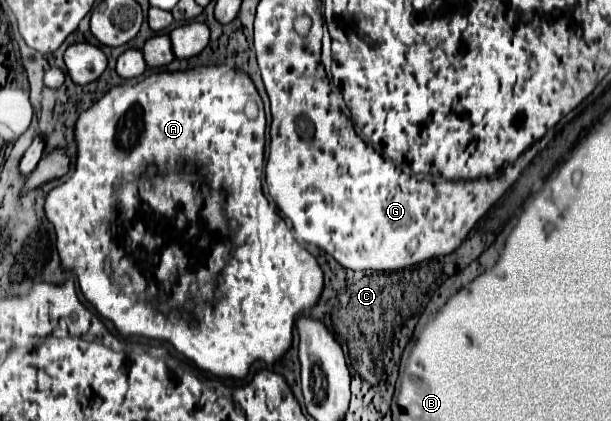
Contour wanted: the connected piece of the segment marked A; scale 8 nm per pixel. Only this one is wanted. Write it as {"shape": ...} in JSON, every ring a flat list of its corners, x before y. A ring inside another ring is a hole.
{"shape":[[210,66,200,70,186,72,162,72,150,74,140,82,126,82,122,86,106,92,96,104,92,104,86,112,80,114,74,134,78,140,78,158,72,176,50,190,46,198,46,216,56,228,58,238,58,254,62,266,74,270,78,276,78,284,86,296,86,300,104,316,112,318,116,328,124,334,142,334,148,338,168,340,174,344,178,352,186,358,194,360,194,364,202,370,210,370,216,376,244,378,254,360,264,360,266,364,276,362,292,344,292,328,296,316,308,312,320,298,324,286,324,274,316,262,316,258,304,250,292,236,286,222,278,216,276,208,268,202,262,192,262,174,264,174,264,132,266,132,266,116,260,102,260,96,248,78,248,74,238,72,230,66],[256,102,258,116,246,116,246,104],[164,170,172,170,162,176],[122,182,128,182,132,188,122,188],[222,276,220,296,214,298,214,290,218,288,218,278]]}

